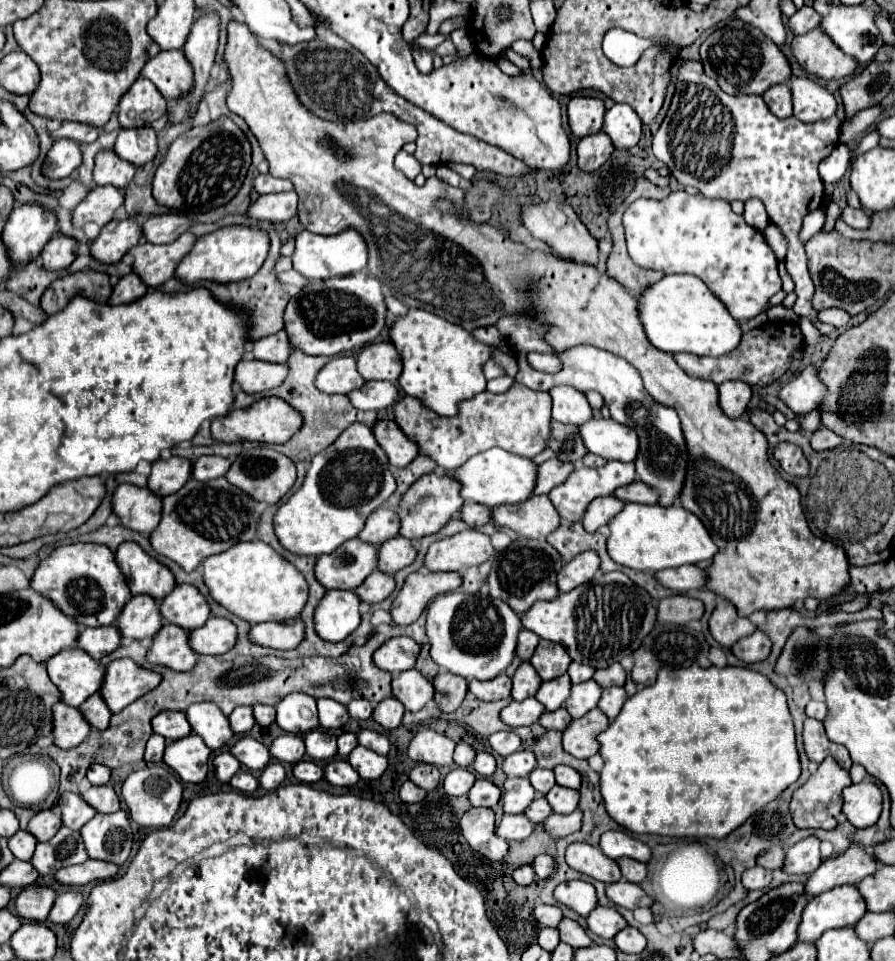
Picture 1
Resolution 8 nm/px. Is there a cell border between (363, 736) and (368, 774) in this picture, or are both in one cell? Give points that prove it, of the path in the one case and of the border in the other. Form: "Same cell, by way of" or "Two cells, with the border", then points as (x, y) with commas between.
Two cells, with the border (358, 745), (361, 745), (366, 749), (372, 750), (373, 752), (378, 753), (378, 755), (387, 756)

